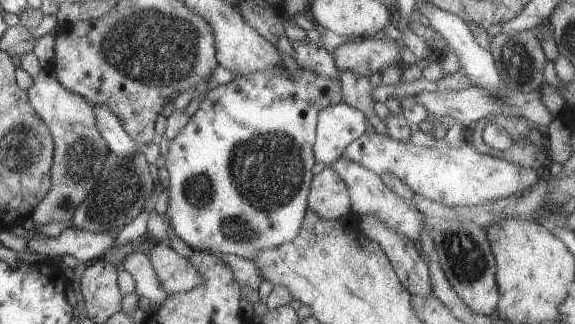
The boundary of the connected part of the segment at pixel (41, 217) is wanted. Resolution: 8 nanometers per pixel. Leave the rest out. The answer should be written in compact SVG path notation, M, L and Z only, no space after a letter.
M40 70L26 90L33 110L44 120L53 139L50 169L50 189L38 202L29 219L34 225L70 221L76 206L94 187L104 168L108 146L95 126L95 115L88 102L79 95L65 90L54 74Z

